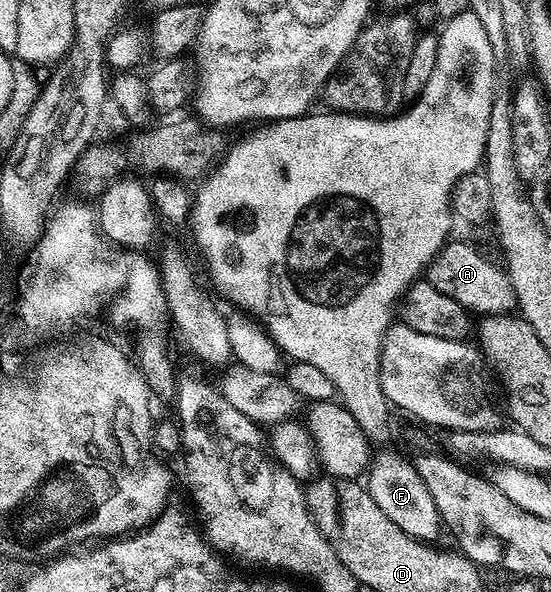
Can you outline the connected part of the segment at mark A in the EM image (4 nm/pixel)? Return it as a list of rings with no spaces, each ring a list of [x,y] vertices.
[[[450,240],[430,262],[429,269],[425,271],[423,278],[431,284],[431,288],[443,292],[443,296],[451,296],[451,300],[463,304],[463,308],[474,315],[512,315],[518,309],[515,288],[512,287],[506,267],[500,261],[498,262],[492,262],[479,247],[472,246],[469,242]]]

